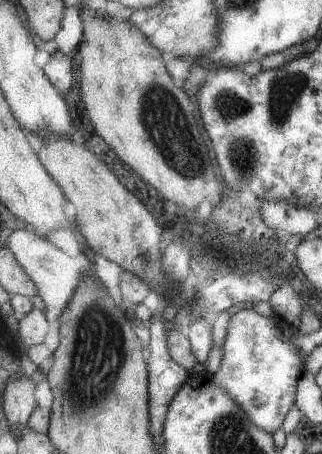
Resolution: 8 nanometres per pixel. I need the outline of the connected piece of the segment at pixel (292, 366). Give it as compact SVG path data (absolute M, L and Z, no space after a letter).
M253 308L241 309L228 322L221 368L217 372L210 373L211 380L223 392L227 392L241 406L243 412L247 412L247 416L253 420L253 424L269 434L275 434L277 430L281 429L287 414L296 407L299 380L306 372L305 362L297 355L297 347L291 342L292 336L291 330L285 332L283 328L279 328L279 324L271 316L261 315Z

